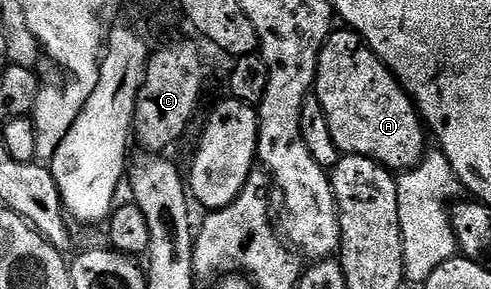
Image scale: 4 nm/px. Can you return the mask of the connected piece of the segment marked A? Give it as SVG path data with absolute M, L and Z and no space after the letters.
M339 30L332 31L331 36L325 42L325 46L321 50L319 55L319 65L317 66L317 76L315 77L315 86L313 89L314 95L319 95L319 104L323 107L323 116L327 119L327 128L331 131L331 140L336 149L340 153L348 156L367 156L371 160L377 161L378 164L383 165L384 168L392 170L406 170L408 168L414 168L425 155L425 147L423 148L423 132L425 136L425 125L420 117L419 110L415 106L414 100L407 95L407 91L402 88L399 84L399 80L386 66L377 58L377 54L372 52L366 44L363 43L363 37L357 32L350 30Z

